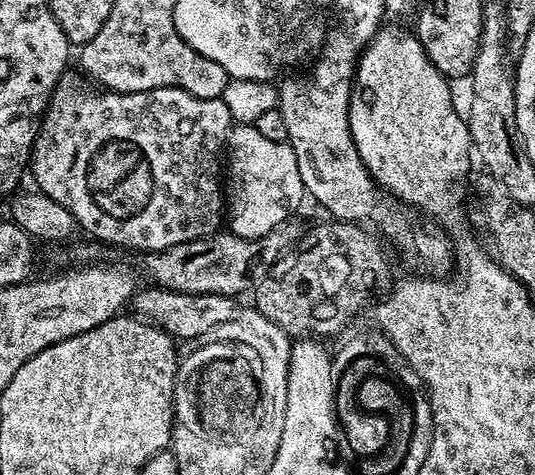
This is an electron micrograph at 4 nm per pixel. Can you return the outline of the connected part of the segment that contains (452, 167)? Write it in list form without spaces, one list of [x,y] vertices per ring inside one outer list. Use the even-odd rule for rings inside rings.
[[[379,30],[378,37],[373,38],[363,50],[358,60],[358,68],[354,71],[354,87],[350,90],[350,131],[352,140],[356,144],[356,152],[360,152],[360,160],[368,168],[368,172],[374,178],[375,183],[381,186],[387,194],[394,195],[399,202],[405,202],[407,206],[423,215],[431,214],[433,221],[438,224],[447,222],[450,226],[458,226],[462,222],[462,201],[466,194],[462,191],[462,181],[470,170],[470,158],[472,162],[472,147],[470,144],[470,130],[466,127],[466,120],[456,116],[452,108],[452,97],[449,91],[448,79],[437,70],[432,60],[425,54],[425,48],[421,46],[413,33],[405,34],[402,30]]]

